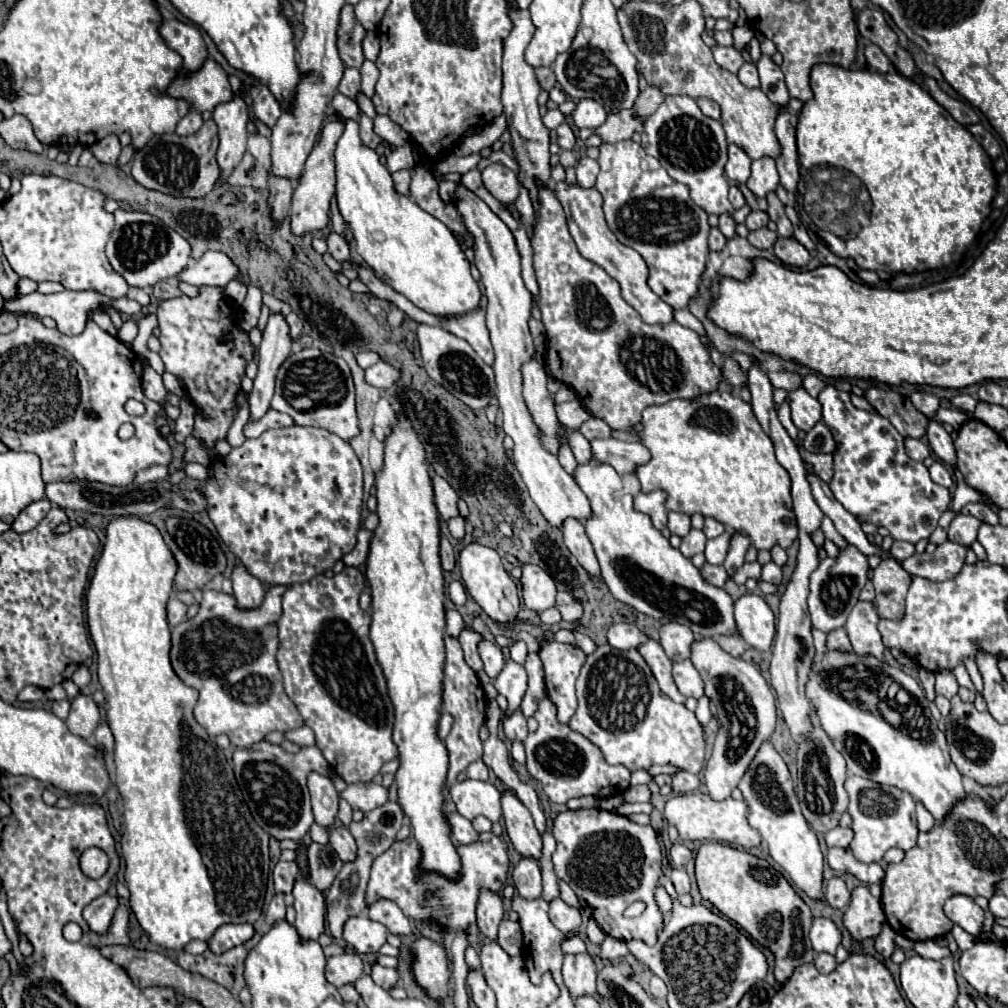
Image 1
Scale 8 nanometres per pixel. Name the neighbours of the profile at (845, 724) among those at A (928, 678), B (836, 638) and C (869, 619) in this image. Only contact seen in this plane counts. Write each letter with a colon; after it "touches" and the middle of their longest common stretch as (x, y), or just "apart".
A: touches (922, 687)
B: touches (840, 651)
C: touches (868, 656)

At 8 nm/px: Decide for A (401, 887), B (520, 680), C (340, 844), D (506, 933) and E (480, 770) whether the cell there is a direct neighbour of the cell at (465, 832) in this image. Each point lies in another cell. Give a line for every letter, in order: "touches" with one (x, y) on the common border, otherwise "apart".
A: touches (468, 843)
B: apart
C: apart
D: apart
E: apart

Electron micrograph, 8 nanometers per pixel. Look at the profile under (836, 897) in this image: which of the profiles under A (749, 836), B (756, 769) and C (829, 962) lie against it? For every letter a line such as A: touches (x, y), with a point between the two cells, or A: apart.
A: apart
B: touches (824, 890)
C: apart

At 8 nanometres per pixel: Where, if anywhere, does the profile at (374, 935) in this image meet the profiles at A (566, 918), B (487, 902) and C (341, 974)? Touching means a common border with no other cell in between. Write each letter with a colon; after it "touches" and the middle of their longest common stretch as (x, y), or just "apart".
A: apart
B: apart
C: touches (355, 952)

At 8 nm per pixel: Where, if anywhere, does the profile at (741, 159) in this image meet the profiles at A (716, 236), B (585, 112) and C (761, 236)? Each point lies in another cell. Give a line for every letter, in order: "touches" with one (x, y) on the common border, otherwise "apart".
A: apart
B: apart
C: apart

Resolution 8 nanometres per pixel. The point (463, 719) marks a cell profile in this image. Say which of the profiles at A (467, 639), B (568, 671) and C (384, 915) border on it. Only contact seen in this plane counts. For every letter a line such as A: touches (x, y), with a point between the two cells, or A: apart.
A: touches (463, 656)
B: apart
C: apart

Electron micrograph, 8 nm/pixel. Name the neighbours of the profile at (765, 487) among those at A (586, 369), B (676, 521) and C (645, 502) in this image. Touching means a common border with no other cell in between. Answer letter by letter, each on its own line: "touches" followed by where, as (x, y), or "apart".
A: touches (675, 399)
B: touches (680, 511)
C: touches (656, 490)

